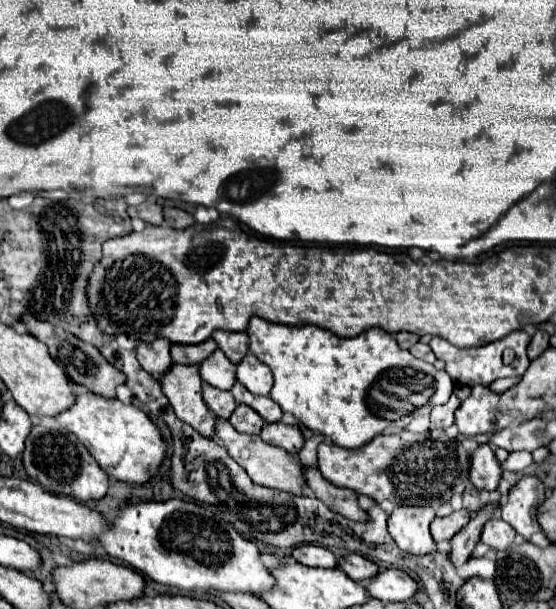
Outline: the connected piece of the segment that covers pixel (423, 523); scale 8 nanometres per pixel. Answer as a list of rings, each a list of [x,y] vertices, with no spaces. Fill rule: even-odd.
[[[399,506],[389,516],[389,534],[403,552],[415,556],[433,554],[437,550],[429,534],[433,518],[435,510],[431,506]]]

